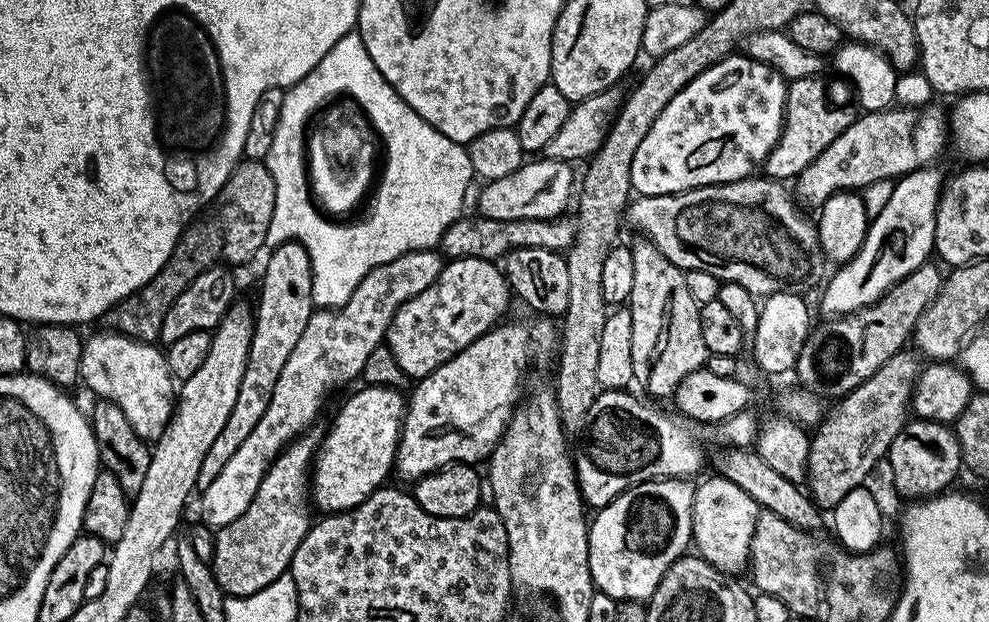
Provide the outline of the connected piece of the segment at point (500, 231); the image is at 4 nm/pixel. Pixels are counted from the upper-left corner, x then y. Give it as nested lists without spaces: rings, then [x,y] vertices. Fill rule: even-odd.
[[[479,214],[467,216],[452,223],[439,242],[439,251],[448,260],[461,260],[469,256],[496,262],[520,247],[540,247],[563,253],[575,237],[576,225],[567,215],[557,216],[554,220],[499,220]]]

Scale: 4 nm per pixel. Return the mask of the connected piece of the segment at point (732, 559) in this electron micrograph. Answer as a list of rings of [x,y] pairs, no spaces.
[[[709,474],[701,484],[695,485],[694,506],[692,507],[692,544],[695,551],[719,572],[740,574],[749,567],[750,546],[754,538],[756,523],[761,507],[745,490],[734,482],[717,474]]]

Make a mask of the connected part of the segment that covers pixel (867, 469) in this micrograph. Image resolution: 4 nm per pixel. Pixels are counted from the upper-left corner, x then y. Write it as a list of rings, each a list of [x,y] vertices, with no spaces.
[[[901,350],[878,366],[866,382],[862,382],[854,391],[839,401],[840,404],[832,413],[825,415],[823,420],[817,425],[809,439],[810,454],[807,458],[806,486],[809,495],[822,510],[831,510],[848,494],[851,490],[861,487],[867,480],[866,476],[873,470],[874,466],[887,455],[894,438],[904,428],[910,416],[910,405],[912,402],[912,386],[920,377],[922,360],[915,351]]]

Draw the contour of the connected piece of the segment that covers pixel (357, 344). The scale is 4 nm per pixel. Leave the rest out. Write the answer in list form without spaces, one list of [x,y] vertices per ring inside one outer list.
[[[436,250],[407,252],[370,270],[370,274],[358,282],[354,294],[350,294],[342,307],[313,311],[310,322],[306,322],[306,330],[302,330],[302,338],[298,338],[298,346],[294,346],[290,358],[286,358],[286,366],[282,366],[282,374],[278,374],[278,383],[274,385],[274,394],[270,398],[270,406],[266,406],[266,414],[262,414],[258,426],[250,430],[250,438],[238,446],[230,462],[222,466],[222,474],[218,474],[218,478],[214,478],[214,482],[199,493],[199,523],[219,530],[244,513],[246,506],[254,502],[254,494],[258,494],[258,486],[266,470],[280,451],[297,436],[311,429],[308,427],[315,422],[324,399],[335,388],[360,376],[367,356],[385,343],[396,311],[434,283],[445,263],[445,257]]]

